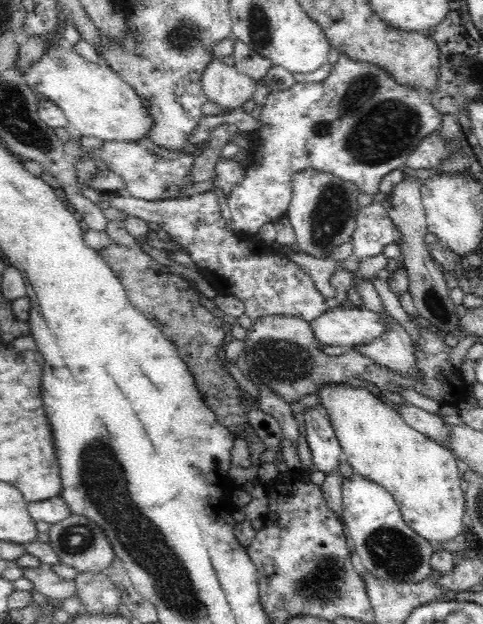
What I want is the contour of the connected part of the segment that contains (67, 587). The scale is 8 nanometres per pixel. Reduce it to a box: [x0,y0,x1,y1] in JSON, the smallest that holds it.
[23,567,77,600]

